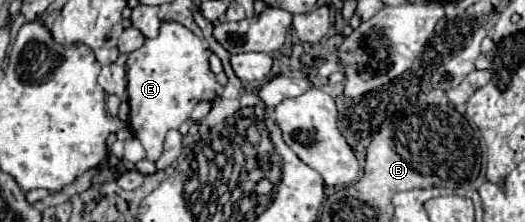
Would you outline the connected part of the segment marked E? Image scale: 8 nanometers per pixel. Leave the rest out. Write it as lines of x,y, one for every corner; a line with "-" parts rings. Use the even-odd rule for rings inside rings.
164,21
158,37
146,39
140,49
130,53
126,75
130,103
128,123
144,145
146,159
150,161
158,161
168,129
178,129
200,101
222,95
222,85
210,71
204,41
176,21

